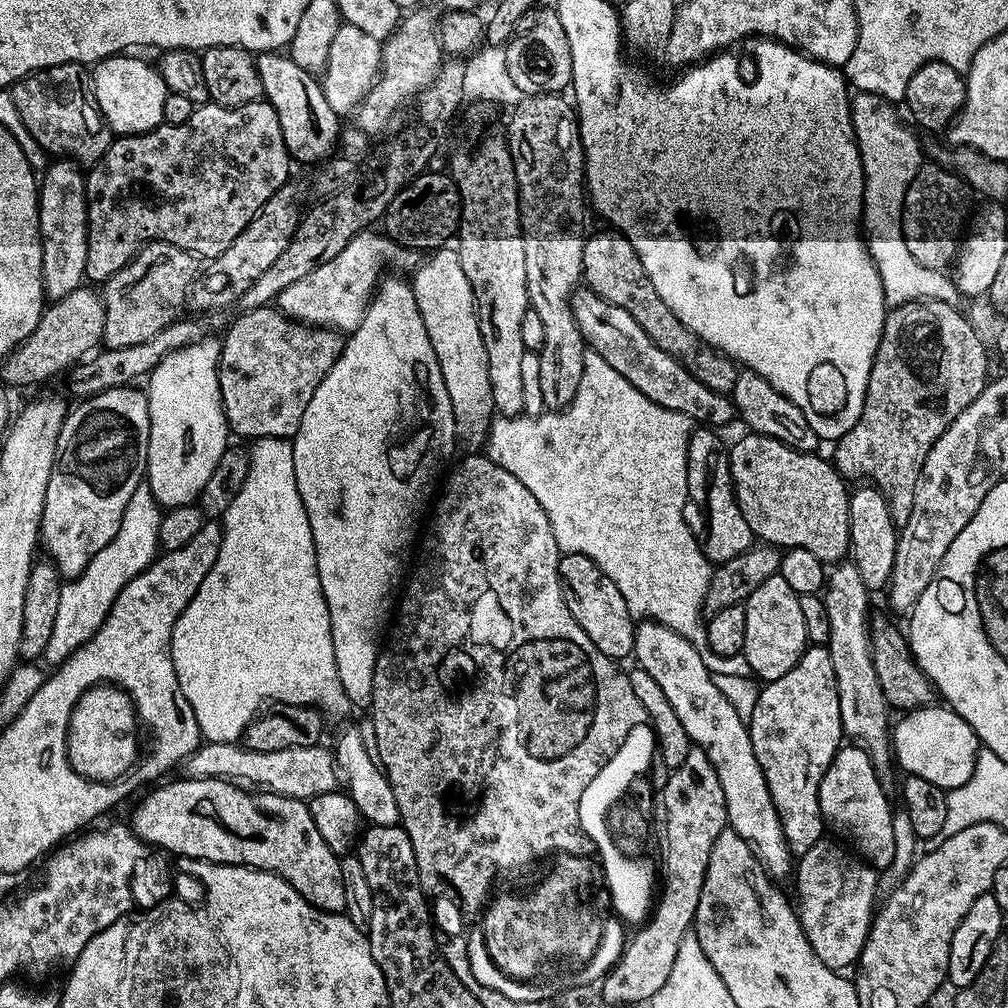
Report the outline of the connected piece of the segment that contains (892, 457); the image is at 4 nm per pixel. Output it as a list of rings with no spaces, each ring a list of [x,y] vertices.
[[[915,300],[897,304],[884,317],[884,329],[874,354],[870,378],[866,386],[864,409],[854,426],[842,439],[835,441],[834,467],[841,476],[869,476],[871,483],[880,489],[890,506],[890,514],[897,529],[906,526],[914,510],[916,484],[920,471],[938,438],[982,394],[990,379],[988,352],[971,319],[959,312],[956,304],[937,300]]]

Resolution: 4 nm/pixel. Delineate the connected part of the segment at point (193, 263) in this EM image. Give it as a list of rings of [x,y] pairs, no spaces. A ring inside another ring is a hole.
[[[154,240],[144,245],[139,252],[133,256],[132,260],[126,265],[122,266],[122,270],[114,273],[109,280],[103,281],[102,284],[102,299],[104,301],[104,339],[102,341],[104,348],[121,348],[122,346],[135,346],[137,342],[146,342],[146,338],[154,338],[154,334],[158,334],[158,330],[162,330],[166,326],[170,326],[181,315],[180,311],[185,311],[188,302],[188,288],[192,284],[192,279],[196,276],[198,271],[197,257],[192,253],[182,250],[173,244],[167,244],[164,240]]]

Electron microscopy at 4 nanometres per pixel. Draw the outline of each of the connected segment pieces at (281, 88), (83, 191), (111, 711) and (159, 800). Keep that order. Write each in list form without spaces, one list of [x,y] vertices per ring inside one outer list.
[[[280,50],[261,52],[255,57],[255,62],[262,80],[263,99],[274,106],[274,114],[278,114],[278,126],[282,126],[282,138],[289,157],[304,164],[319,165],[327,161],[337,151],[336,139],[340,136],[342,120],[334,110],[330,110],[330,102],[326,102],[324,97],[323,83]]]
[[[56,158],[51,163],[38,180],[42,286],[48,302],[74,294],[74,290],[85,283],[88,245],[88,185],[85,173],[67,158]]]
[[[96,685],[84,692],[72,709],[68,723],[67,756],[71,768],[88,780],[113,783],[135,763],[136,753],[126,748],[128,730],[137,723],[135,704],[124,689],[115,685]]]
[[[183,779],[172,780],[161,788],[153,787],[153,792],[133,810],[130,827],[139,840],[173,857],[176,855],[190,860],[209,860],[215,864],[243,864],[245,868],[273,872],[294,886],[294,890],[298,890],[298,894],[302,894],[302,898],[306,898],[312,907],[321,912],[343,913],[346,886],[340,869],[340,856],[332,852],[330,846],[326,846],[318,826],[314,826],[312,809],[305,801],[279,796],[277,792],[245,790],[231,780]]]

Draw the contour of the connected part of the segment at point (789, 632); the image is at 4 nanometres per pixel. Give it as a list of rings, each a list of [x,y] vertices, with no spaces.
[[[777,574],[766,578],[766,582],[762,582],[762,586],[758,586],[758,590],[754,590],[754,594],[750,594],[750,598],[744,601],[743,605],[746,614],[746,642],[742,654],[746,658],[746,662],[750,662],[752,676],[756,678],[761,676],[761,681],[764,682],[782,678],[782,674],[790,671],[802,658],[805,648],[810,644],[805,619],[802,618],[802,609],[799,605],[799,596],[794,590],[790,590],[786,578]]]

